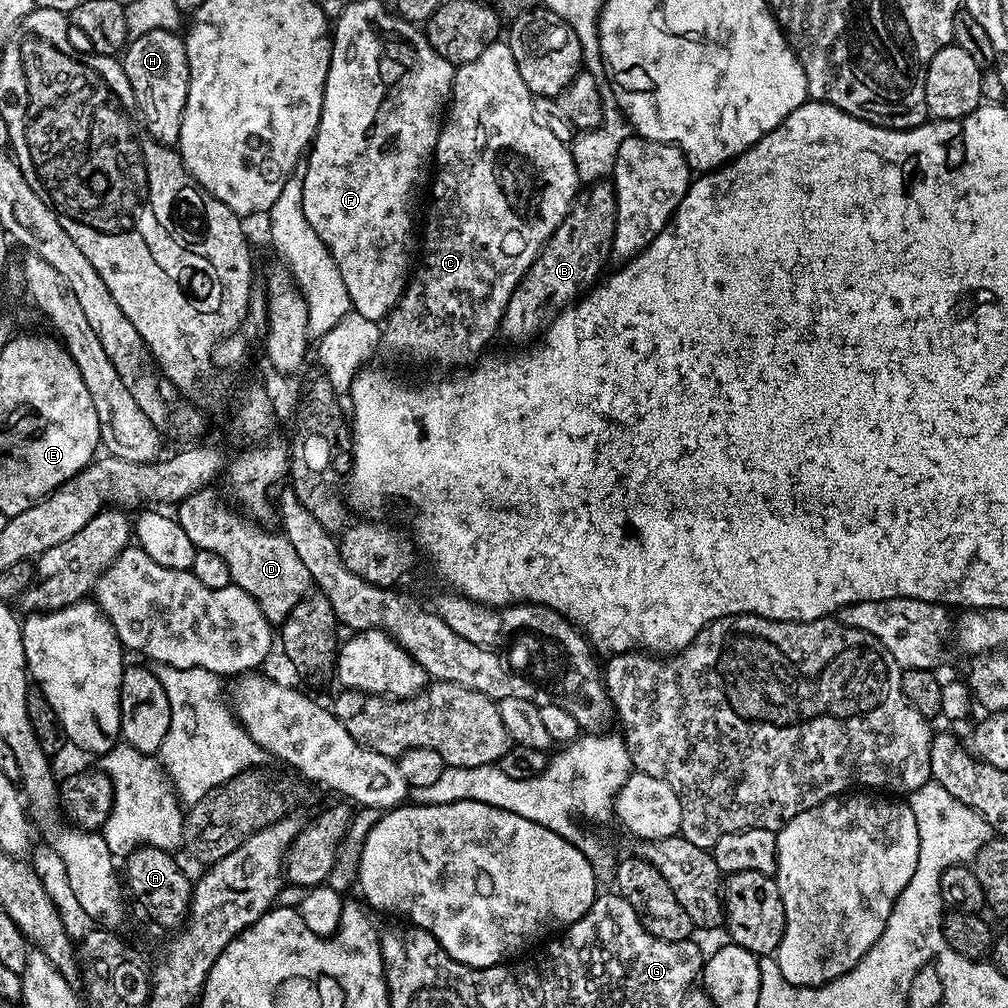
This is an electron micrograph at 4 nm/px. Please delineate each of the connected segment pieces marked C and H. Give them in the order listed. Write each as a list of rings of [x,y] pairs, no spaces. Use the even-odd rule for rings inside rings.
[[[497,42],[486,46],[474,62],[466,62],[456,68],[456,76],[452,80],[452,94],[446,108],[446,115],[440,125],[440,137],[434,153],[434,172],[436,181],[432,184],[432,201],[428,204],[428,217],[422,228],[422,244],[424,253],[419,253],[418,263],[404,286],[400,300],[388,313],[382,324],[382,344],[400,356],[409,356],[412,360],[437,360],[440,364],[473,363],[485,351],[484,348],[500,331],[500,320],[504,316],[506,306],[510,302],[510,294],[518,286],[520,279],[530,270],[536,256],[544,249],[544,243],[552,237],[554,230],[568,216],[582,181],[576,172],[576,163],[572,157],[571,147],[565,141],[554,138],[546,126],[538,126],[536,116],[532,112],[532,91],[522,82],[522,74],[518,74],[518,66],[514,62],[514,54],[510,54],[510,46],[506,42]]]
[[[150,30],[141,36],[132,36],[123,49],[122,63],[126,78],[134,90],[144,131],[159,144],[179,145],[182,114],[186,110],[188,97],[188,59],[183,39],[170,30]]]

